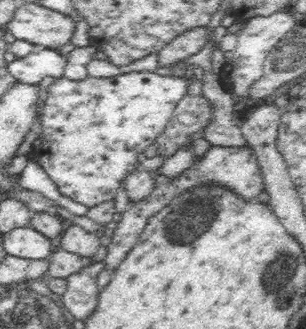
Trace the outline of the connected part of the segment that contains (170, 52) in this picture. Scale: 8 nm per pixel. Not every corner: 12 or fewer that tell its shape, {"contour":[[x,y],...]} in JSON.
{"contour":[[205,27],[187,30],[158,54],[159,67],[197,54],[207,43]]}

